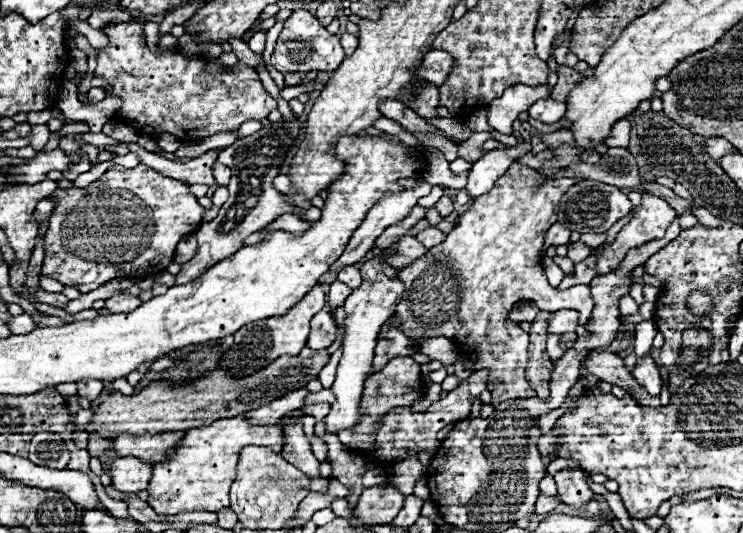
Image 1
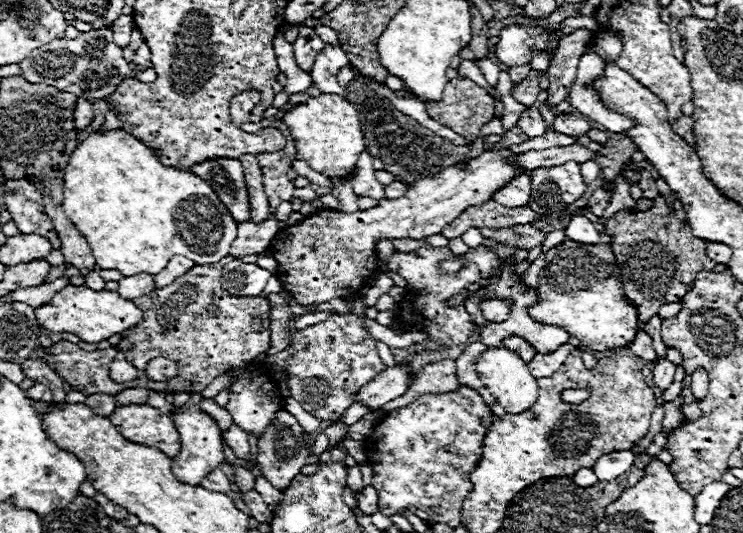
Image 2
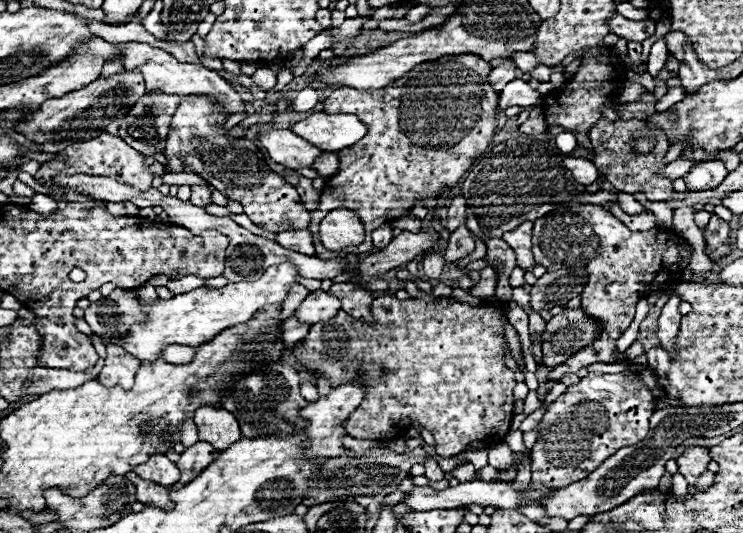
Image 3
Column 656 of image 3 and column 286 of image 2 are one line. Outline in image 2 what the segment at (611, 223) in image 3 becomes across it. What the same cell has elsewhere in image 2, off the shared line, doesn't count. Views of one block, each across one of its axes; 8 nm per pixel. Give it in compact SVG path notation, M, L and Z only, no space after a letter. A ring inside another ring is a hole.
M512 150L482 152L478 158L470 160L462 170L450 166L438 176L422 178L408 188L408 196L396 200L382 200L380 206L370 210L358 210L354 214L320 210L306 216L296 226L288 226L280 231L271 255L278 262L278 278L282 288L302 304L322 304L332 298L356 298L360 288L366 286L368 278L378 272L376 242L380 238L412 238L422 240L432 234L440 234L454 218L460 216L468 206L480 206L492 198L492 194L510 182L514 176L522 174L512 168L504 158L514 156ZM286 258L286 260L284 260Z

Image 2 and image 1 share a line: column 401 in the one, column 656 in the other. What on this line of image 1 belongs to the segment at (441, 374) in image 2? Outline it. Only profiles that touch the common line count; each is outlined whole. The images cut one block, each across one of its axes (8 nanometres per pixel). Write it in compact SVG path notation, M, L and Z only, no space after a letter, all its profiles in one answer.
M592 350L582 360L582 366L590 374L594 374L598 380L606 380L606 382L616 384L620 388L628 388L632 392L632 396L640 402L640 405L649 406L650 408L658 408L660 406L659 396L651 396L632 378L632 374L624 368L624 362L622 362L622 358L618 354Z

